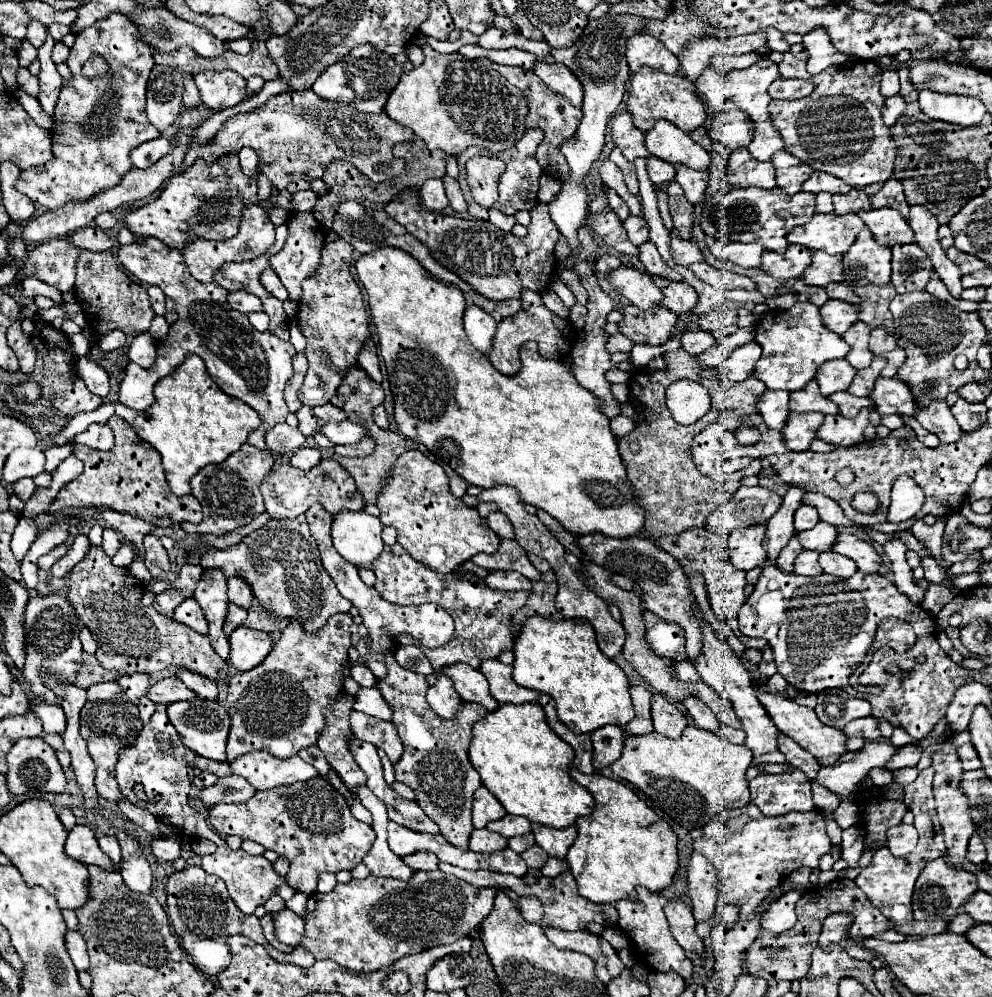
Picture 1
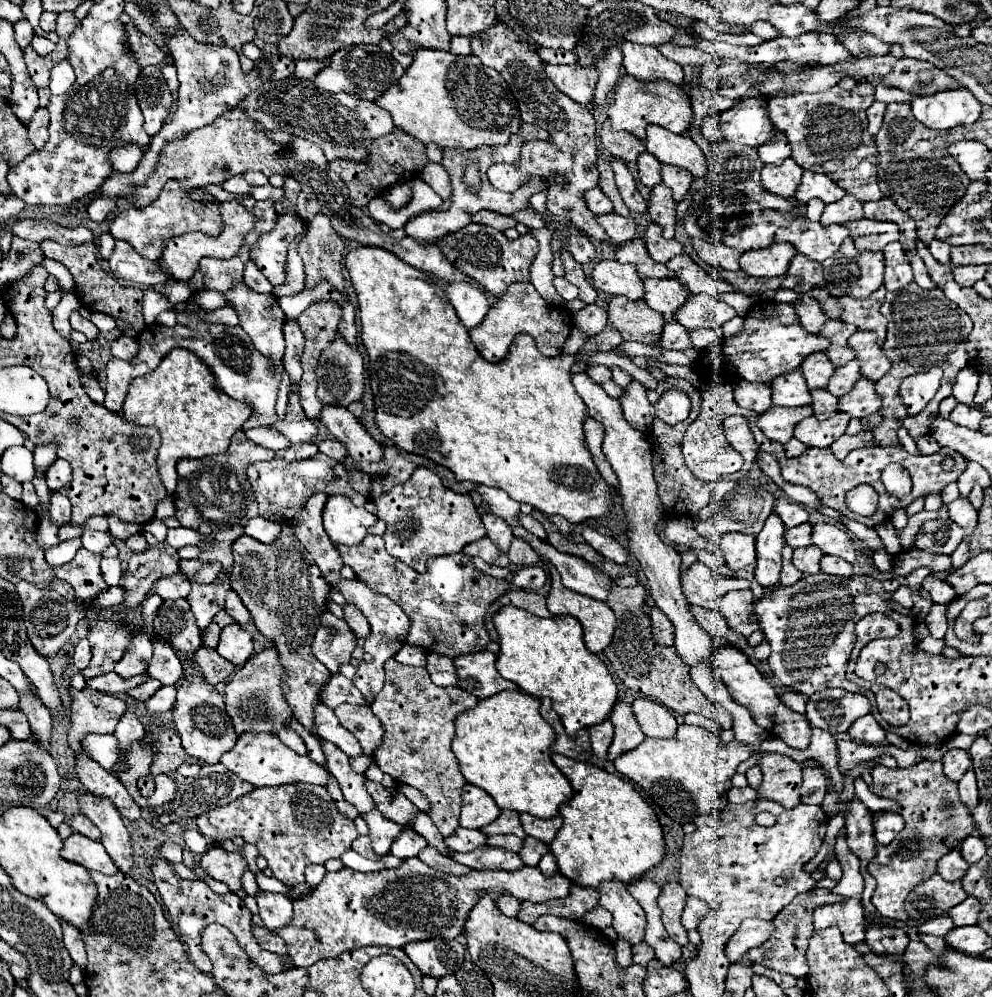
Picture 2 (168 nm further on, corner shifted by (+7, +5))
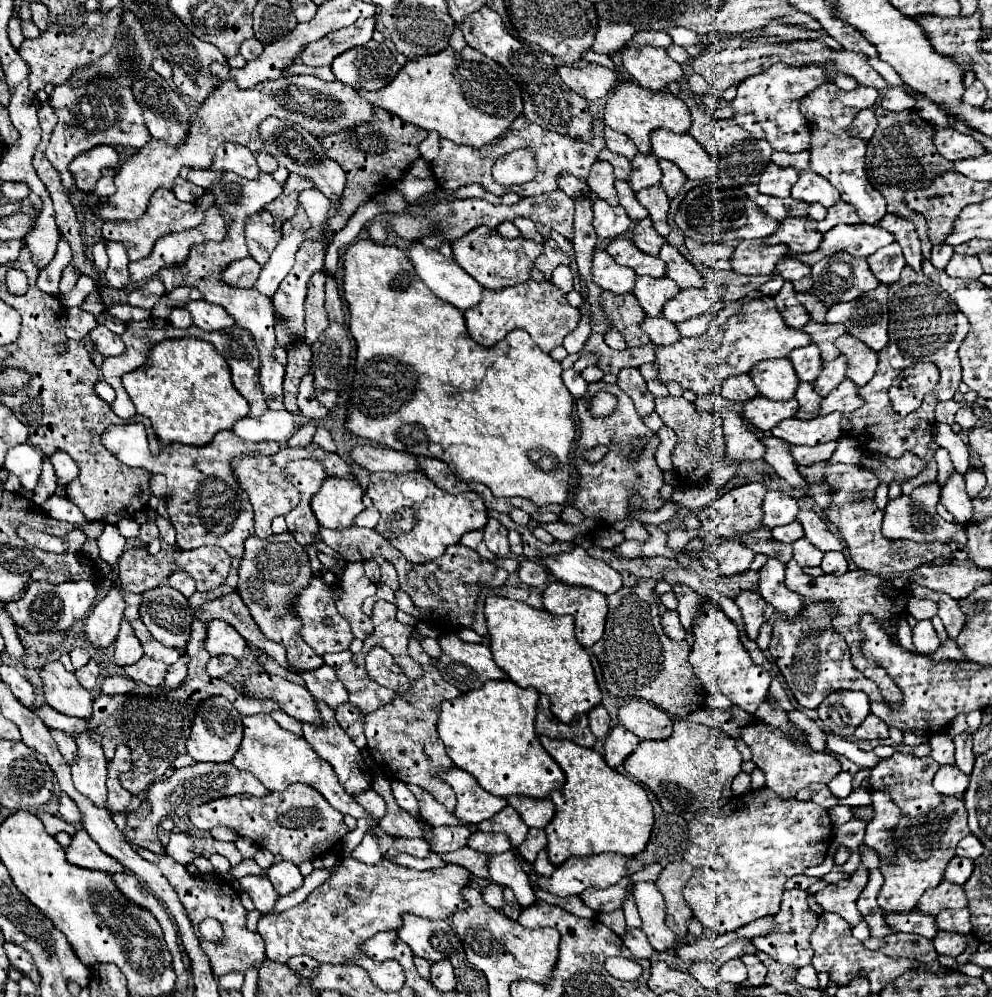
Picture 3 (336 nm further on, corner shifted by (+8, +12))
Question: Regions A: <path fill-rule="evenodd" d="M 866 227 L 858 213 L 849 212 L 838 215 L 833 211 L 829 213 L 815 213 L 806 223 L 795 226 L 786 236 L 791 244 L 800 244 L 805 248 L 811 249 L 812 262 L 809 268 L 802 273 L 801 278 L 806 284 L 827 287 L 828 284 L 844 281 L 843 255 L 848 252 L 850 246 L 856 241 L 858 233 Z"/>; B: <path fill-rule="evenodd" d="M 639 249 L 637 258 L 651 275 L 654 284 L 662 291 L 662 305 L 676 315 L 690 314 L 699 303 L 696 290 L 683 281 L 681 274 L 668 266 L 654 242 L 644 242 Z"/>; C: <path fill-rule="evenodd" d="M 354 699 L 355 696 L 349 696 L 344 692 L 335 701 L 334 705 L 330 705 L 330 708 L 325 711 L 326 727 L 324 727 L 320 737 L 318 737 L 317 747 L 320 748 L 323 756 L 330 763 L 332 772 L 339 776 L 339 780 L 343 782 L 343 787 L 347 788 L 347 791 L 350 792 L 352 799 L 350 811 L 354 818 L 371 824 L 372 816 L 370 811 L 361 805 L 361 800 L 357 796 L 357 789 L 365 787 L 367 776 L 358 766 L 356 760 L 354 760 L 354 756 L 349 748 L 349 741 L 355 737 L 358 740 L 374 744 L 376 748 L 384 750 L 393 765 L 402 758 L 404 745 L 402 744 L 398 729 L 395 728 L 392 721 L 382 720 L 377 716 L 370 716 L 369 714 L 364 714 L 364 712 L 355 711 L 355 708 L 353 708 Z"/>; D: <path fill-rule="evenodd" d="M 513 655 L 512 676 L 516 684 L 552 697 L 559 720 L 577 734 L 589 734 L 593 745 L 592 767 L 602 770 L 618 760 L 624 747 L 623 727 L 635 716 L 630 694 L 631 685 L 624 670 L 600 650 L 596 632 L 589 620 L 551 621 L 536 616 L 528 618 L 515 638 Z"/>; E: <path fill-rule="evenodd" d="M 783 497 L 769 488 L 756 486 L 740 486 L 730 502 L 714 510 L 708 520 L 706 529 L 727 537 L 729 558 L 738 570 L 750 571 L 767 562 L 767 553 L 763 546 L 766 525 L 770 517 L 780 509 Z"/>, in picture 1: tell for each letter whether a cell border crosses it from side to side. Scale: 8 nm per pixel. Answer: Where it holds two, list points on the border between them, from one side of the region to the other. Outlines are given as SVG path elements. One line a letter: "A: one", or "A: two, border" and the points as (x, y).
A: two, border (813, 251), (823, 250), (831, 254), (843, 254)
B: two, border (651, 275), (655, 274), (670, 280), (682, 281)
C: two, border (354, 711), (350, 713), (350, 727), (354, 736)
D: two, border (622, 727), (609, 723), (598, 727), (589, 735)
E: two, border (764, 525), (762, 523), (753, 523), (749, 526), (738, 527), (728, 537)

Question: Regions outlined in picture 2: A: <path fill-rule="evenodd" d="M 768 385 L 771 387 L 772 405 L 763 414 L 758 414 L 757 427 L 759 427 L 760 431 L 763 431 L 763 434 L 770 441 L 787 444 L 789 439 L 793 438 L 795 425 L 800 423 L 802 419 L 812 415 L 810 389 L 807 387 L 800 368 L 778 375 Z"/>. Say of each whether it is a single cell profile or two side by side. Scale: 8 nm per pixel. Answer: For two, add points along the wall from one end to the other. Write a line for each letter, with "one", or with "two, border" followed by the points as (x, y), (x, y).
A: two, border (772, 405), (792, 407), (809, 405)

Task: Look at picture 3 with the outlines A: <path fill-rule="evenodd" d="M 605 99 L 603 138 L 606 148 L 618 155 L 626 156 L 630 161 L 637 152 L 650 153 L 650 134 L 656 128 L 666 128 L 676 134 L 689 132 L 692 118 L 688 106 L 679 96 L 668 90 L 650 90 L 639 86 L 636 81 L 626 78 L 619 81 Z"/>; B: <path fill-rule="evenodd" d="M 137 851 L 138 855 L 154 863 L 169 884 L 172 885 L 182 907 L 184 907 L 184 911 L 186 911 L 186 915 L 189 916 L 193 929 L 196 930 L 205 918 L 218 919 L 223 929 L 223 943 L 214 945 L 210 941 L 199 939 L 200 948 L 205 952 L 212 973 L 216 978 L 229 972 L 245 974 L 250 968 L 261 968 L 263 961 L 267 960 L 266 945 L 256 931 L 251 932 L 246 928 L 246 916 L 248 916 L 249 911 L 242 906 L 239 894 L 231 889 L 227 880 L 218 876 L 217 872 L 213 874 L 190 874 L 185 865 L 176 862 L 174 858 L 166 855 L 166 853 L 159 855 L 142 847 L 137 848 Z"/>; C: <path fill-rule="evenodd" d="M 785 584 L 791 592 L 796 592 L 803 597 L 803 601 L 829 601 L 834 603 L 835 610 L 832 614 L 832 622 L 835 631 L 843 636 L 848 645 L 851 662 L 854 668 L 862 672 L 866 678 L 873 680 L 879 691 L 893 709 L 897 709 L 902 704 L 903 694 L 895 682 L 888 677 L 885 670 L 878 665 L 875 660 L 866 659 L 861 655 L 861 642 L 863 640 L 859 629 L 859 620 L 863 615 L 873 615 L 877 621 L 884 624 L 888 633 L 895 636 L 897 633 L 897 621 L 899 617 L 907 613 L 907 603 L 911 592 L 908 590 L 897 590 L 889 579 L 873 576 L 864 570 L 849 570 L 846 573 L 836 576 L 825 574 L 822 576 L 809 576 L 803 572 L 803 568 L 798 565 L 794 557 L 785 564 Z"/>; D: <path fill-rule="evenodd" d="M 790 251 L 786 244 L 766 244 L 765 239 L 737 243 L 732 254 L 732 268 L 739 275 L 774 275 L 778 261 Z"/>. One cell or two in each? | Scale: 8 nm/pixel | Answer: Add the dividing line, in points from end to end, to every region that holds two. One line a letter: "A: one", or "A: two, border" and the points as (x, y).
A: two, border (605, 126), (607, 125), (618, 132), (625, 133), (639, 150)
B: one
C: one
D: one

